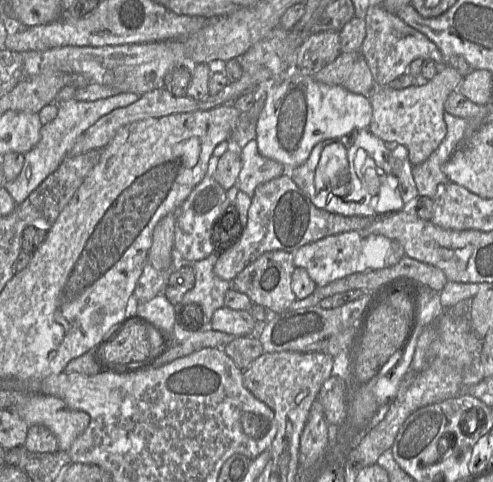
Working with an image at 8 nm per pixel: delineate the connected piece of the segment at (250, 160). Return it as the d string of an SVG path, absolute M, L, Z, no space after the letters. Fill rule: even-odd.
M253 139L241 149L242 167L238 175L239 189L235 206L243 228L247 225L248 210L255 189L263 183L285 174L285 167L272 159L262 156Z

